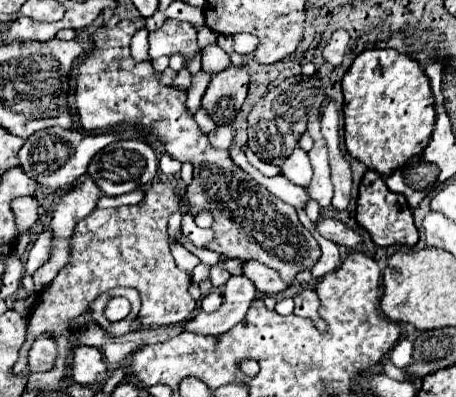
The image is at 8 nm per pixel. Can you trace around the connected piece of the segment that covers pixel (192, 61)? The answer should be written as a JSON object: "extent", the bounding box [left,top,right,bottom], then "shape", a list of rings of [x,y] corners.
{"extent":[149,20,201,74],"shape":[[[167,20],[159,30],[149,32],[149,58],[159,58],[159,56],[173,56],[181,54],[185,56],[185,68],[191,74],[197,74],[201,70],[201,46],[197,44],[197,30],[191,22],[181,22],[181,20]]]}

